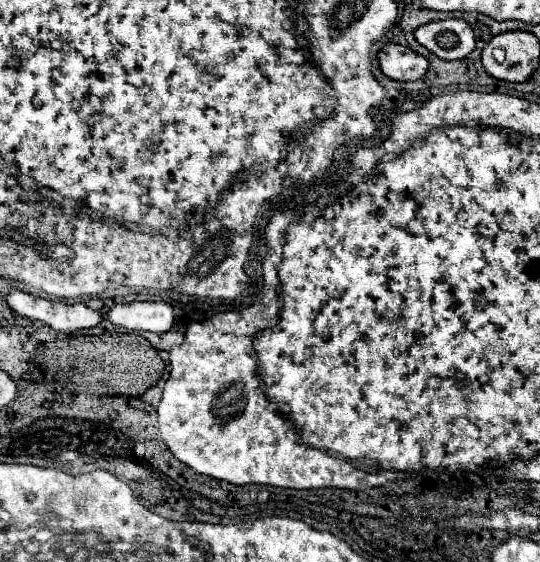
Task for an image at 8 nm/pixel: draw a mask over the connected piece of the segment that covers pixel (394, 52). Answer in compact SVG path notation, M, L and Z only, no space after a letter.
M384 44L382 50L378 52L378 62L382 74L386 74L392 80L404 82L420 80L428 70L428 60L424 56L400 44Z

